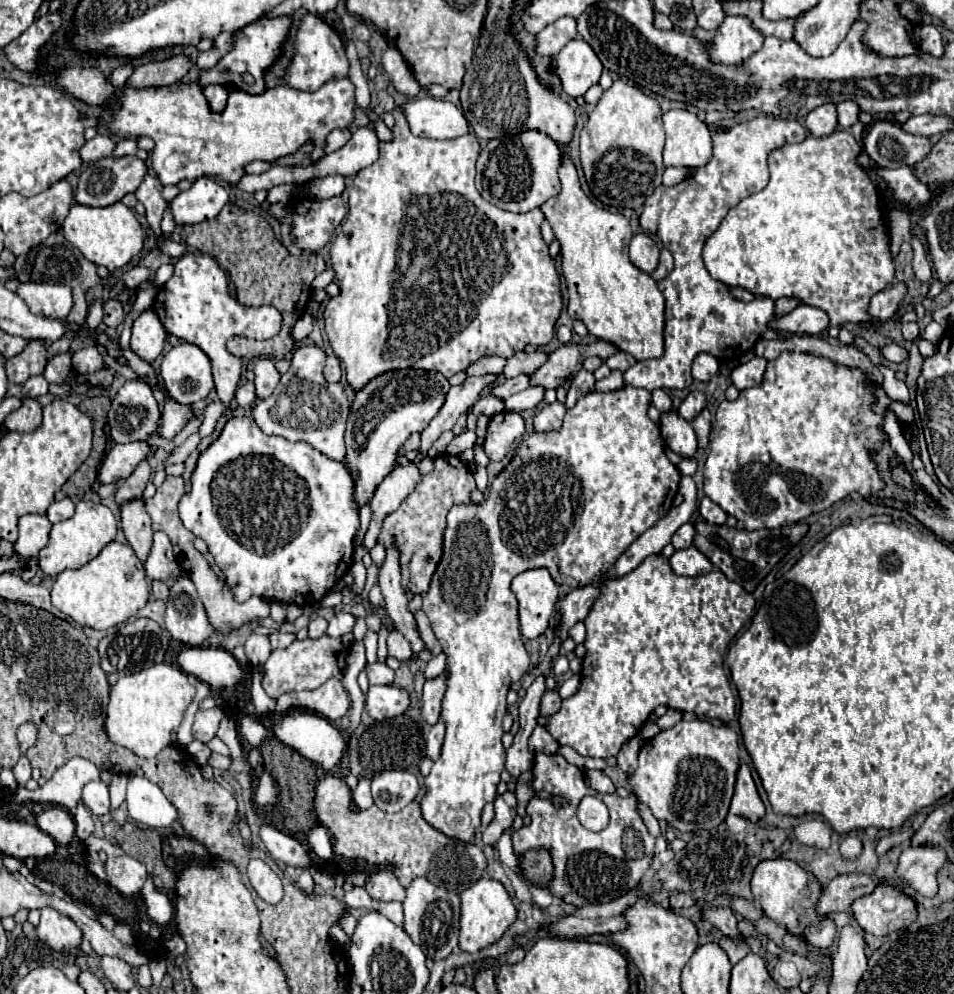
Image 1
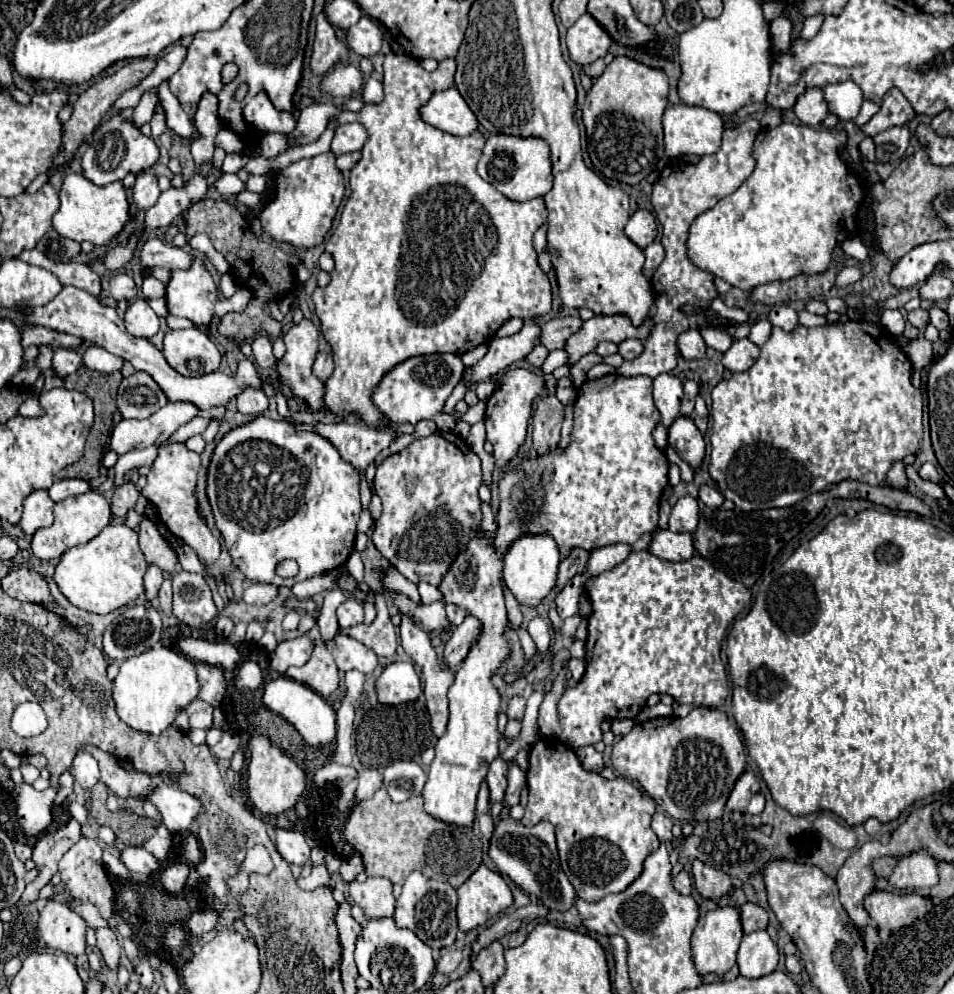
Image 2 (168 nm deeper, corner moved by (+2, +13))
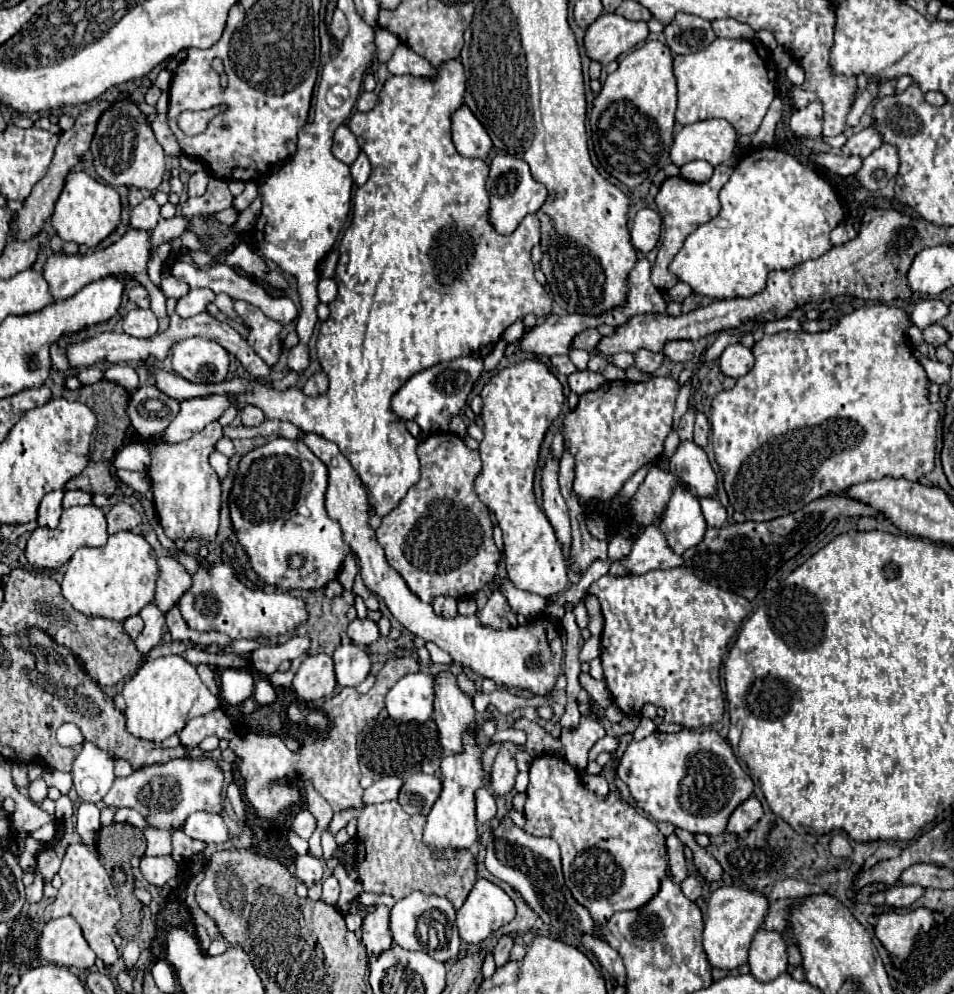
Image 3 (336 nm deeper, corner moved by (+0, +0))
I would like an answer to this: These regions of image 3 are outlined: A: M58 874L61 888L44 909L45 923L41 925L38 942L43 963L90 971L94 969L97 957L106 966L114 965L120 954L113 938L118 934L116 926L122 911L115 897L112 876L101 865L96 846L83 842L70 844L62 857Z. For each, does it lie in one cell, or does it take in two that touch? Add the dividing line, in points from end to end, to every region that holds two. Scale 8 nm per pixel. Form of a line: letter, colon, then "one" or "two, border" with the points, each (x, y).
A: two, border (45, 922), (51, 918), (69, 915), (77, 923), (82, 937), (96, 956)

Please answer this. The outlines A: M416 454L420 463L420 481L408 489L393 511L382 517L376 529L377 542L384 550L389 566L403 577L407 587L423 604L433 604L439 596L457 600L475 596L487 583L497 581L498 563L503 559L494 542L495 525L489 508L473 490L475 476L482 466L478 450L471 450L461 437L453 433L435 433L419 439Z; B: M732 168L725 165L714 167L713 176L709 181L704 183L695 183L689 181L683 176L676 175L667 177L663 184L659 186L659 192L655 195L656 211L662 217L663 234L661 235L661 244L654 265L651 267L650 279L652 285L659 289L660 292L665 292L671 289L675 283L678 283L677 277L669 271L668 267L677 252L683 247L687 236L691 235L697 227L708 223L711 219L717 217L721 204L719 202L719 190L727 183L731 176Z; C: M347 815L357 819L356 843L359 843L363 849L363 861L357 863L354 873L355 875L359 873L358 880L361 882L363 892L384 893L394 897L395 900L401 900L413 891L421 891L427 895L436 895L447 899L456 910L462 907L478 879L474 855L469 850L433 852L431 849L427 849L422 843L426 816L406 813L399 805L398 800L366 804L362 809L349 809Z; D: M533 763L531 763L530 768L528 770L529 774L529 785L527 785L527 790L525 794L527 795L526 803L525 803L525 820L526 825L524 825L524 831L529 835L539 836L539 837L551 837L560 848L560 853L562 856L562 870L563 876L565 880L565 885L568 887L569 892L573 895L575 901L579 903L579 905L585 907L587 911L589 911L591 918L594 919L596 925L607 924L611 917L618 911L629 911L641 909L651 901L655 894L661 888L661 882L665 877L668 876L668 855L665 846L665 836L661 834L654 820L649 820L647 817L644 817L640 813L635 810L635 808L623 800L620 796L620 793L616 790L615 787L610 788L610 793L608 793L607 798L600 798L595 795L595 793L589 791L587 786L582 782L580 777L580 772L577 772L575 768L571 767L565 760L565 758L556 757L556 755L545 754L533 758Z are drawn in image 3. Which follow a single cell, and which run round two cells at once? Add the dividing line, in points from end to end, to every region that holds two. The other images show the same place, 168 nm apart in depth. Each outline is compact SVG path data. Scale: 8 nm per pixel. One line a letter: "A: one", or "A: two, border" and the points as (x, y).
A: one
B: one
C: one
D: one

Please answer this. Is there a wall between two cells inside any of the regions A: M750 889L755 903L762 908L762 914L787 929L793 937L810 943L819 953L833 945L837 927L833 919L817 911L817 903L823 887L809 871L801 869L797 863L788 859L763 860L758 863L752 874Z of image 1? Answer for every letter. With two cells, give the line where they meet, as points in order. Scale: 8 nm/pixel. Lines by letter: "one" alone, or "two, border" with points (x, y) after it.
A: one

